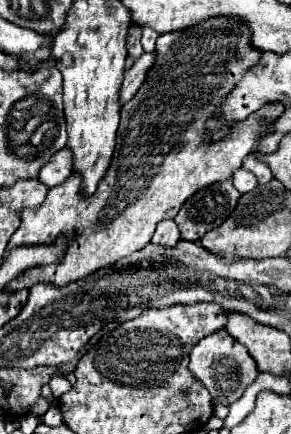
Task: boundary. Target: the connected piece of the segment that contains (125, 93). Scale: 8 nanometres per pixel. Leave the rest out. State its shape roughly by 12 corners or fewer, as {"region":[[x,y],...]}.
{"region":[[143,53],[125,71],[125,87],[119,91],[119,105],[125,105],[145,81],[155,53]]}

